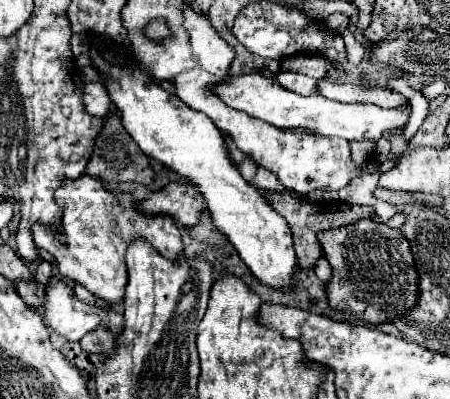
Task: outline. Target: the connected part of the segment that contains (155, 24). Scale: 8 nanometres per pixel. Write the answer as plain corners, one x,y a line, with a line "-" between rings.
157,19
157,21
151,21
151,23
149,23
147,35
153,37
153,39
159,39
161,35
163,35
163,37
169,35
169,29
167,29
167,25
163,23
163,19

